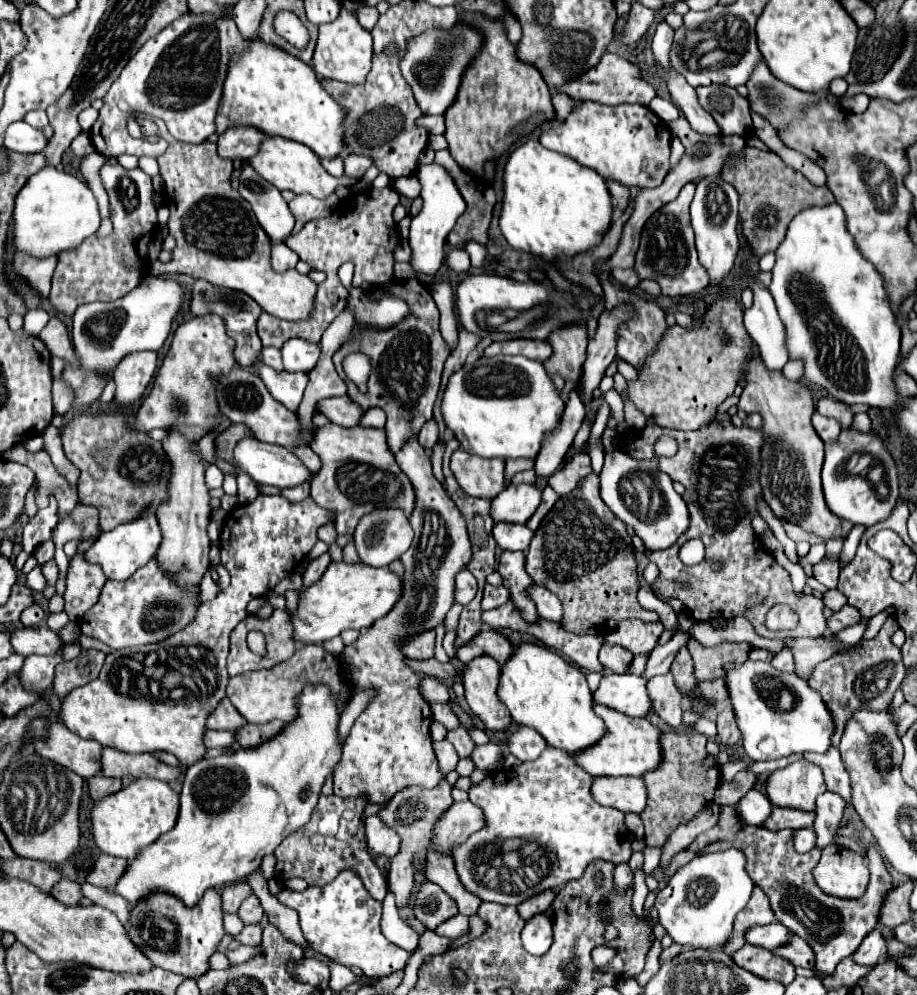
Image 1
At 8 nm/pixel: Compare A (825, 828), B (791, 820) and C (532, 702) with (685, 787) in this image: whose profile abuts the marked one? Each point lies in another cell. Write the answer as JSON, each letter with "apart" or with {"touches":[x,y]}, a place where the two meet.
{"A":"apart","B":"apart","C":"apart"}

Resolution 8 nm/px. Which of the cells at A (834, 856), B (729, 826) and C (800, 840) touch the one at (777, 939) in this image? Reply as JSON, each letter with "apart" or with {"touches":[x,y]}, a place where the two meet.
{"A":"apart","B":{"touches":[785,926]},"C":"apart"}

